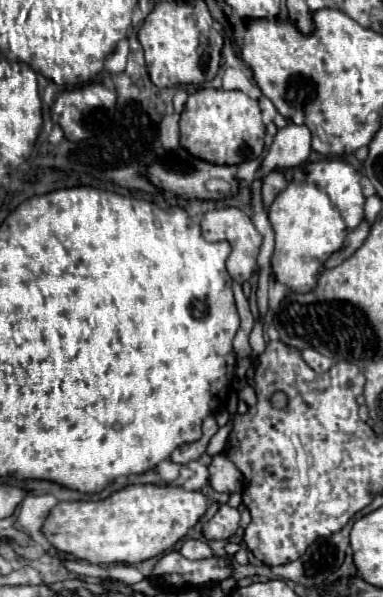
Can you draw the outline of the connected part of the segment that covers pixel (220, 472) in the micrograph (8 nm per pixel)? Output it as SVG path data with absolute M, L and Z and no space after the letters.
M219 453L209 465L209 483L217 493L239 493L243 489L243 475L223 453Z

